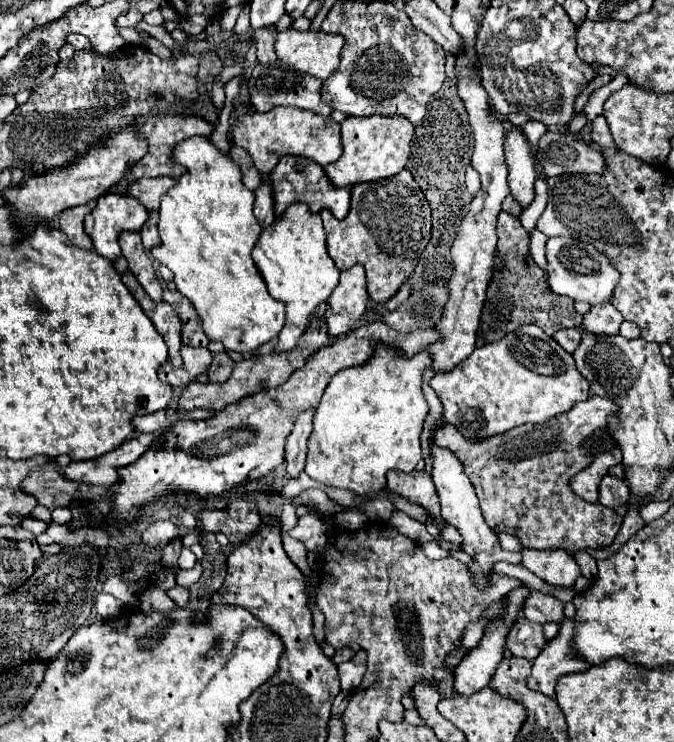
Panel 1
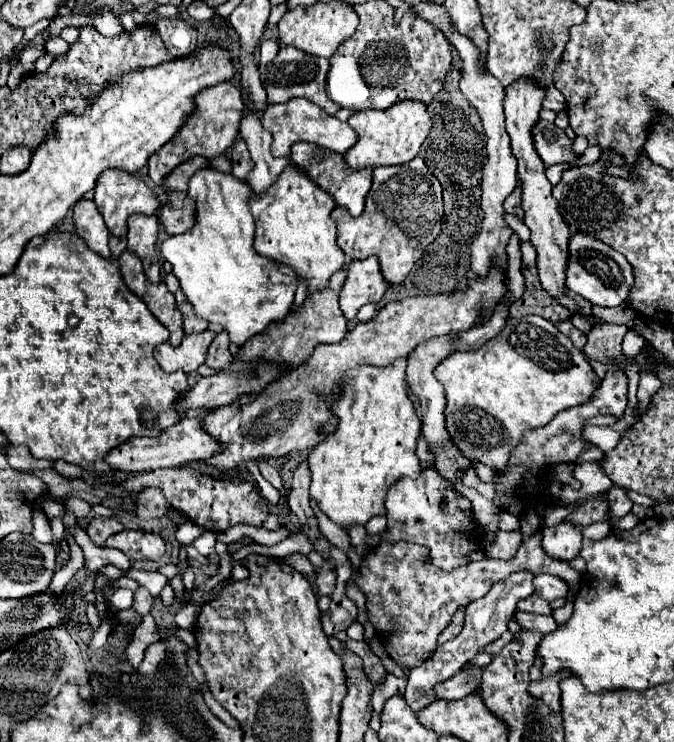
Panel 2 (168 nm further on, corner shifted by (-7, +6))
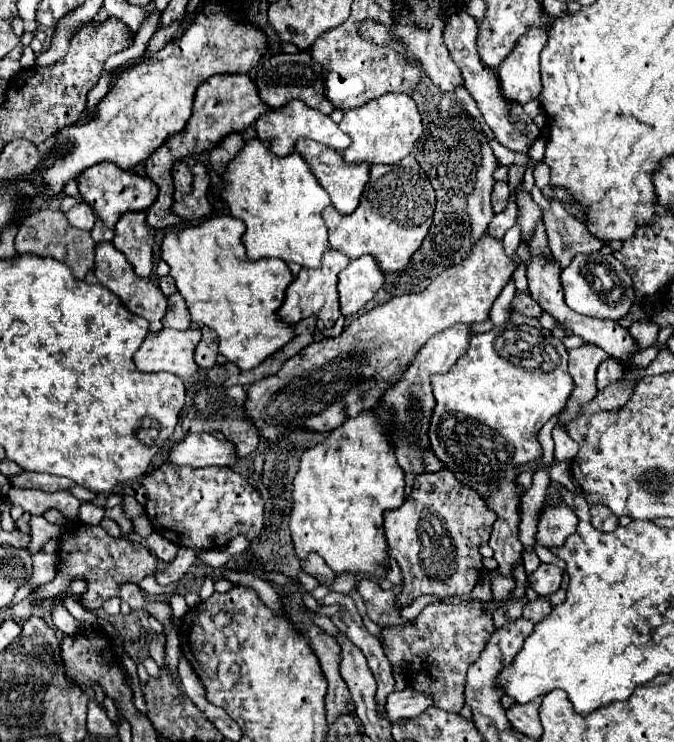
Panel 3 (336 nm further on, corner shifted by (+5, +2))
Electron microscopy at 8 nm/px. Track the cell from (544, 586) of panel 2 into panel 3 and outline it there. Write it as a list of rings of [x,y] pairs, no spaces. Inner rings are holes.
[[[540,563],[540,567],[538,567],[532,575],[528,575],[528,581],[530,581],[530,587],[532,587],[538,595],[546,597],[546,595],[550,595],[550,593],[554,593],[554,591],[560,589],[562,569],[554,567],[554,565],[544,565],[544,563]]]

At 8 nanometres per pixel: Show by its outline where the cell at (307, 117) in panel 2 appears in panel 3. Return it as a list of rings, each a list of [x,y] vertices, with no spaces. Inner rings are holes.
[[[294,101],[294,103],[288,103],[288,107],[282,107],[282,109],[272,109],[264,115],[258,117],[256,121],[256,133],[258,137],[262,139],[270,139],[272,141],[272,153],[276,155],[288,155],[294,151],[296,147],[296,141],[300,137],[308,137],[308,139],[314,139],[318,143],[324,143],[326,147],[330,149],[336,149],[336,151],[346,151],[350,147],[350,137],[324,113],[308,107],[306,103],[300,103],[300,101]]]

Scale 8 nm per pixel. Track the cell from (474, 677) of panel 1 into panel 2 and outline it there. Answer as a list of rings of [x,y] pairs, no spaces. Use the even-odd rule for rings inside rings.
[[[466,665],[464,669],[460,669],[454,677],[450,677],[448,681],[436,685],[436,695],[438,699],[462,699],[470,693],[474,693],[480,683],[482,683],[482,667],[472,667],[472,665]]]

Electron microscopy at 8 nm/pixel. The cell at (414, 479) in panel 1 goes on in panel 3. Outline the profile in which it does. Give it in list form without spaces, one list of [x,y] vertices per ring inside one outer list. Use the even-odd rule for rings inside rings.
[[[440,469],[436,473],[416,475],[412,493],[404,501],[404,505],[384,513],[384,531],[386,531],[386,541],[390,545],[390,557],[396,559],[400,573],[404,577],[404,589],[396,597],[396,607],[406,607],[422,595],[470,597],[474,585],[484,575],[484,565],[482,565],[484,557],[480,555],[480,547],[488,543],[494,521],[496,515],[492,515],[492,511],[486,509],[480,495],[476,495],[476,491],[456,481],[452,471]]]

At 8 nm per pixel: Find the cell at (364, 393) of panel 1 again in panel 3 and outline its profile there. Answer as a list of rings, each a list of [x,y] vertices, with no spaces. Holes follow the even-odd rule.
[[[362,411],[358,417],[346,419],[336,431],[322,443],[310,447],[302,455],[300,469],[294,477],[294,507],[290,519],[290,533],[294,551],[300,561],[306,561],[310,553],[316,553],[332,569],[332,573],[344,575],[374,575],[384,577],[392,569],[388,543],[382,529],[382,515],[388,509],[398,509],[404,503],[404,471],[396,463],[392,443],[386,435],[386,417],[376,411]]]

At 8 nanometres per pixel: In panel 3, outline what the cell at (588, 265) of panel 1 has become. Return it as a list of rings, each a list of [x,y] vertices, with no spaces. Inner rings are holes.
[[[604,253],[576,255],[572,263],[562,271],[560,279],[564,287],[566,305],[572,311],[588,315],[588,317],[620,321],[630,313],[634,299],[636,299],[632,277],[624,269],[624,265],[618,259],[614,259],[614,255],[604,255]]]

